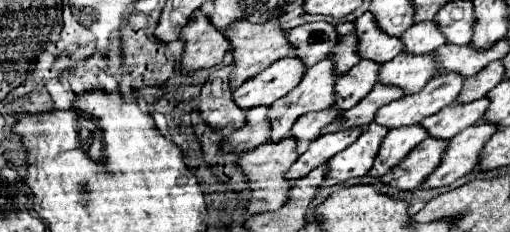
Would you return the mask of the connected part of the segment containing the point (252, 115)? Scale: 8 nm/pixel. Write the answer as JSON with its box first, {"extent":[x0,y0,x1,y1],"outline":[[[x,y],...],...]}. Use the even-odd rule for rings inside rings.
{"extent":[221,107,271,153],"outline":[[[255,107],[245,113],[247,123],[241,129],[235,129],[231,135],[223,137],[221,149],[225,153],[233,151],[249,151],[255,149],[257,145],[263,145],[269,141],[271,127],[267,121],[267,111],[269,107]]]}

